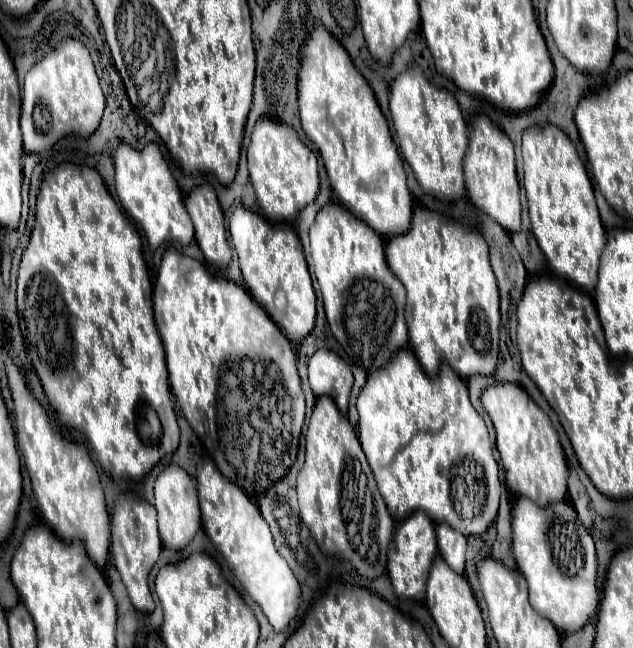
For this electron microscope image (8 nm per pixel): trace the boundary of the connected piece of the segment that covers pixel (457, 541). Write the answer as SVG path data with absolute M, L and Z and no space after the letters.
M437 524L437 544L439 544L439 554L443 556L443 560L457 574L463 574L467 538L461 532L457 532L451 526L447 526L447 524Z

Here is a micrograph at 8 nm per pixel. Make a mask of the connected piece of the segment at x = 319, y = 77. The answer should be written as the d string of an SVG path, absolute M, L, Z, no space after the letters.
M317 26L303 46L303 64L299 70L299 116L307 138L321 152L327 176L337 200L351 210L357 218L363 218L377 234L397 236L409 230L413 198L405 182L403 162L393 144L389 124L375 100L375 94L367 80L353 66L345 48L323 26Z

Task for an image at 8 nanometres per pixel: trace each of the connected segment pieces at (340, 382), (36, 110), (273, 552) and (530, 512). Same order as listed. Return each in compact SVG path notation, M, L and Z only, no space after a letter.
M317 350L309 360L309 384L315 396L329 396L347 414L353 374L345 360L331 350Z
M65 38L51 54L47 54L43 60L39 60L25 76L23 82L23 106L21 106L21 130L23 130L23 148L25 152L43 152L49 150L61 136L81 136L89 138L103 116L105 108L105 96L99 86L99 78L95 74L93 60L83 46L83 42L75 38Z
M205 458L201 466L197 466L197 492L201 504L201 522L203 530L215 548L223 554L229 568L241 582L241 586L249 592L249 596L261 606L269 624L275 632L281 632L295 618L299 602L301 602L301 586L285 562L285 558L273 546L273 536L259 514L257 504L253 504L233 482L221 476L215 462Z
M517 498L511 510L513 516L513 554L519 572L525 576L529 584L529 602L537 614L543 614L543 618L551 620L555 628L561 632L577 632L581 630L591 616L597 612L599 604L599 592L595 586L597 578L597 556L595 556L595 544L591 534L585 530L581 520L577 518L577 512L567 502L549 504L547 508L535 506L529 498Z

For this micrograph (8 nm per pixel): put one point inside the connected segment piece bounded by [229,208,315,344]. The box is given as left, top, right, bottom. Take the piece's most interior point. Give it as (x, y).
(272, 263)

